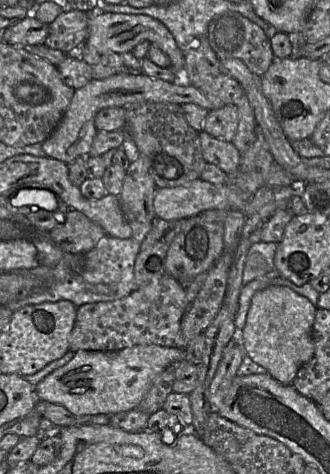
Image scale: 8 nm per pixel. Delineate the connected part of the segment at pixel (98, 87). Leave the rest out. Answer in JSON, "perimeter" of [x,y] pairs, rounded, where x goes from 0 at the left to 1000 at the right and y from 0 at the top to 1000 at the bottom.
{"perimeter":[[[367,152],[315,167],[276,169],[239,188],[227,188],[209,226],[185,255],[155,285],[124,302],[139,329],[182,338],[200,346],[233,331],[264,331],[279,310],[282,295],[297,278],[288,266],[291,241],[324,226],[373,226],[382,219],[415,215],[512,215],[533,219],[585,217],[636,234],[645,219],[609,190],[545,165],[545,177],[424,156]]]}

